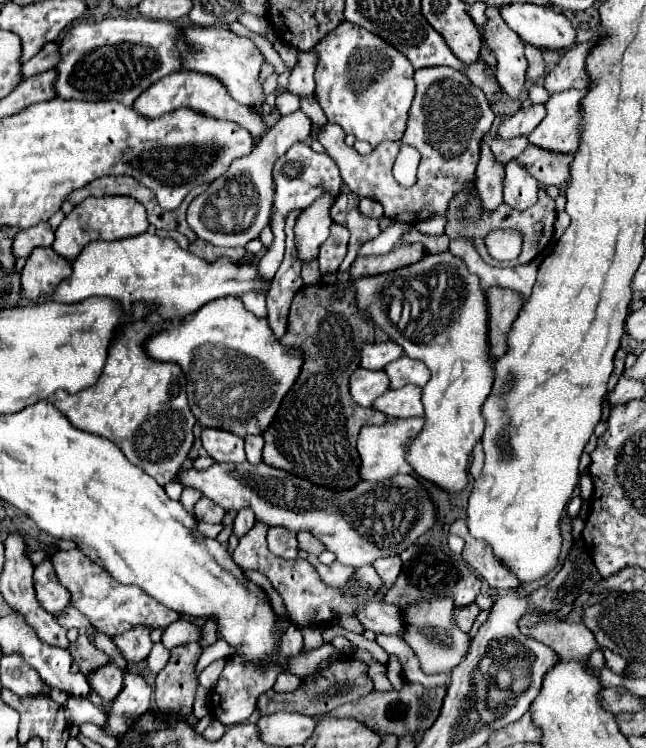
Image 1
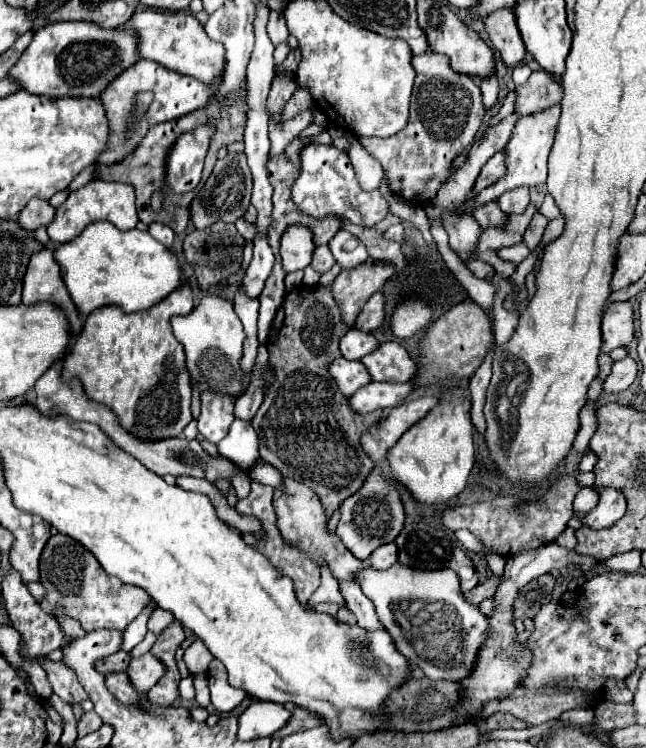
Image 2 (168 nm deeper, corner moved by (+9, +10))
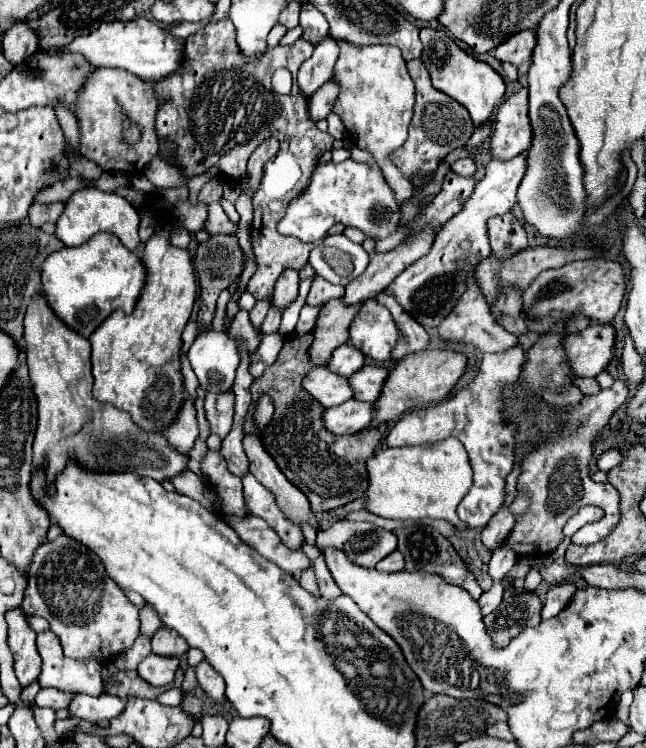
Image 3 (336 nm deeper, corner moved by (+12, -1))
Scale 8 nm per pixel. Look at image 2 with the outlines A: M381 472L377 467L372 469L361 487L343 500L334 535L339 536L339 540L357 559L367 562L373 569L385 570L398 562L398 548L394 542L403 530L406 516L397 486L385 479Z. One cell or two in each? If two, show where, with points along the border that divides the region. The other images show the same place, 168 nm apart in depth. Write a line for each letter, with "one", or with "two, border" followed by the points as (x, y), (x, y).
A: two, border (393, 542), (381, 544), (367, 558), (367, 561)

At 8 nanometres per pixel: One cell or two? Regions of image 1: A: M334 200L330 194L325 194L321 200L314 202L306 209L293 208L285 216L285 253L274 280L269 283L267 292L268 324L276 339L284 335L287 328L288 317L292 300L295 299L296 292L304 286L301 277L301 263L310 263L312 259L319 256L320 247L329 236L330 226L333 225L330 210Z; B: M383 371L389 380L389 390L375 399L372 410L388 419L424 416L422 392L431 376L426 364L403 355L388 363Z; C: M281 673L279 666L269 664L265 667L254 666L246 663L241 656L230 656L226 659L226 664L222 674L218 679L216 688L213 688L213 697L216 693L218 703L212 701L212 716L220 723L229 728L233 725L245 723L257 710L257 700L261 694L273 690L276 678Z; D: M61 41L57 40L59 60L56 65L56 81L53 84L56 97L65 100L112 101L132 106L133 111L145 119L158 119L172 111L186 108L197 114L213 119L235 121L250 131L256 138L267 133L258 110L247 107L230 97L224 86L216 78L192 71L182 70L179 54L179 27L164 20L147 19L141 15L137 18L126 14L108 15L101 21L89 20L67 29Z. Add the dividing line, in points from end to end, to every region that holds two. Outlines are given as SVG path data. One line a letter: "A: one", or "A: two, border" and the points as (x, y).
A: two, border (303, 210), (293, 227), (295, 250), (301, 262)
B: two, border (422, 388), (410, 383), (389, 390)
C: one
D: two, border (181, 70), (178, 69), (165, 74), (153, 82), (131, 105)

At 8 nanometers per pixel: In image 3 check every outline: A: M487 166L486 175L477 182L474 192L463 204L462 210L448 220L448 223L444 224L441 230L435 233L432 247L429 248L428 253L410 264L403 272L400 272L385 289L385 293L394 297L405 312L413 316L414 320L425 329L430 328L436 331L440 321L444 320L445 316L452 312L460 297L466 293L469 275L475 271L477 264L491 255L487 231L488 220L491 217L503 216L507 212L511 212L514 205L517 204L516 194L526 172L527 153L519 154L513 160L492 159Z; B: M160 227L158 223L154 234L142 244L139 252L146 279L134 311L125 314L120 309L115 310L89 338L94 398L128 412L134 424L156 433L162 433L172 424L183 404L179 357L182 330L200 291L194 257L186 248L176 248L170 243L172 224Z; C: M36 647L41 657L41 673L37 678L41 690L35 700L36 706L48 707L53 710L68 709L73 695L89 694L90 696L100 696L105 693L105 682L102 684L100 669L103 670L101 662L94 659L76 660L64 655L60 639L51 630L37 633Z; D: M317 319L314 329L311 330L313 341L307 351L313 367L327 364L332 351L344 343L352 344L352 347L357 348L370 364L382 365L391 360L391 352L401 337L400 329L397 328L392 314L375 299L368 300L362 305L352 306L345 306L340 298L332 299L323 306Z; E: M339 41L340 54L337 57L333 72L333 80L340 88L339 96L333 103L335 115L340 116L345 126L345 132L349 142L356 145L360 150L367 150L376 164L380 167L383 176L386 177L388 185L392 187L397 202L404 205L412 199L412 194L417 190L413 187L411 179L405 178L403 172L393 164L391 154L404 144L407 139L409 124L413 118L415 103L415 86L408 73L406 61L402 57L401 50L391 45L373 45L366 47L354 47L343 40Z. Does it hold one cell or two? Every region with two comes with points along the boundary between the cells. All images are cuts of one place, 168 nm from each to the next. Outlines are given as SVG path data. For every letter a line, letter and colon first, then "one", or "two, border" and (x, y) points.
A: one
B: one
C: two, border (42, 689), (44, 687), (55, 687), (73, 694)
D: two, border (361, 305), (353, 315), (348, 326), (349, 342)
E: one

